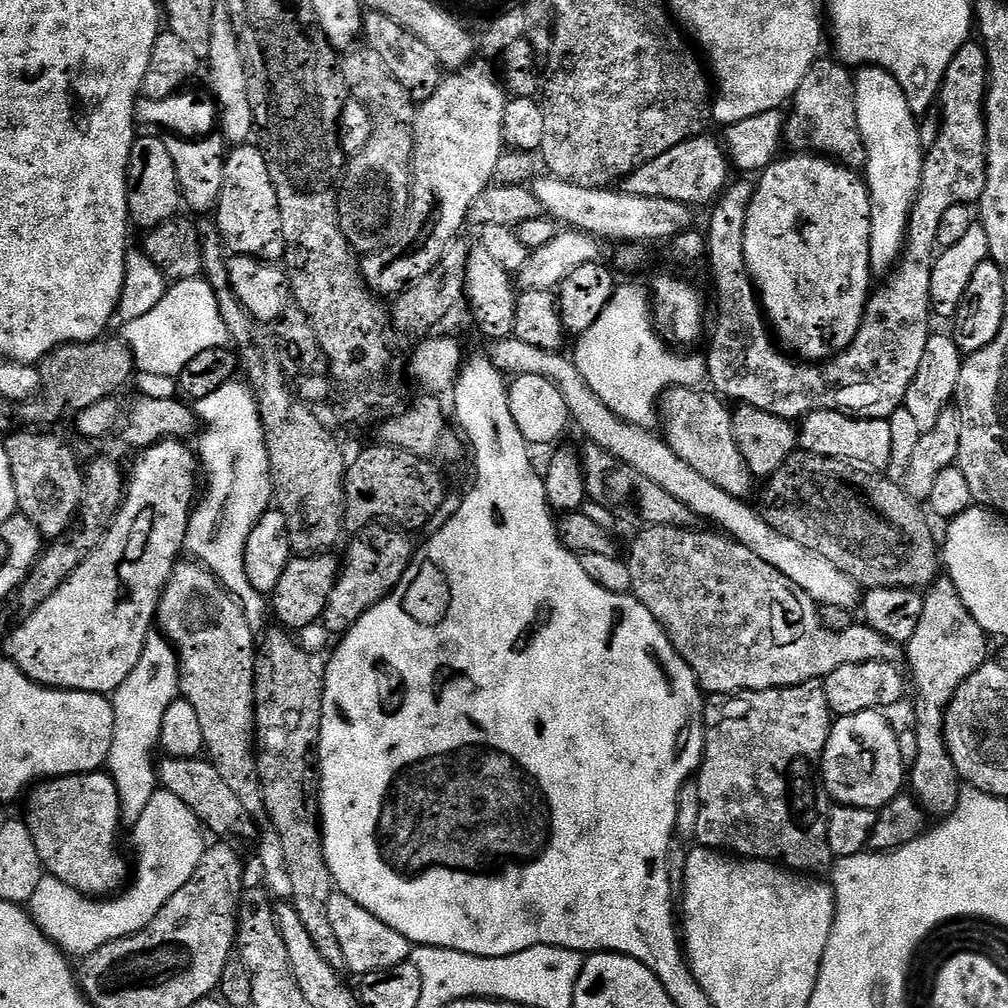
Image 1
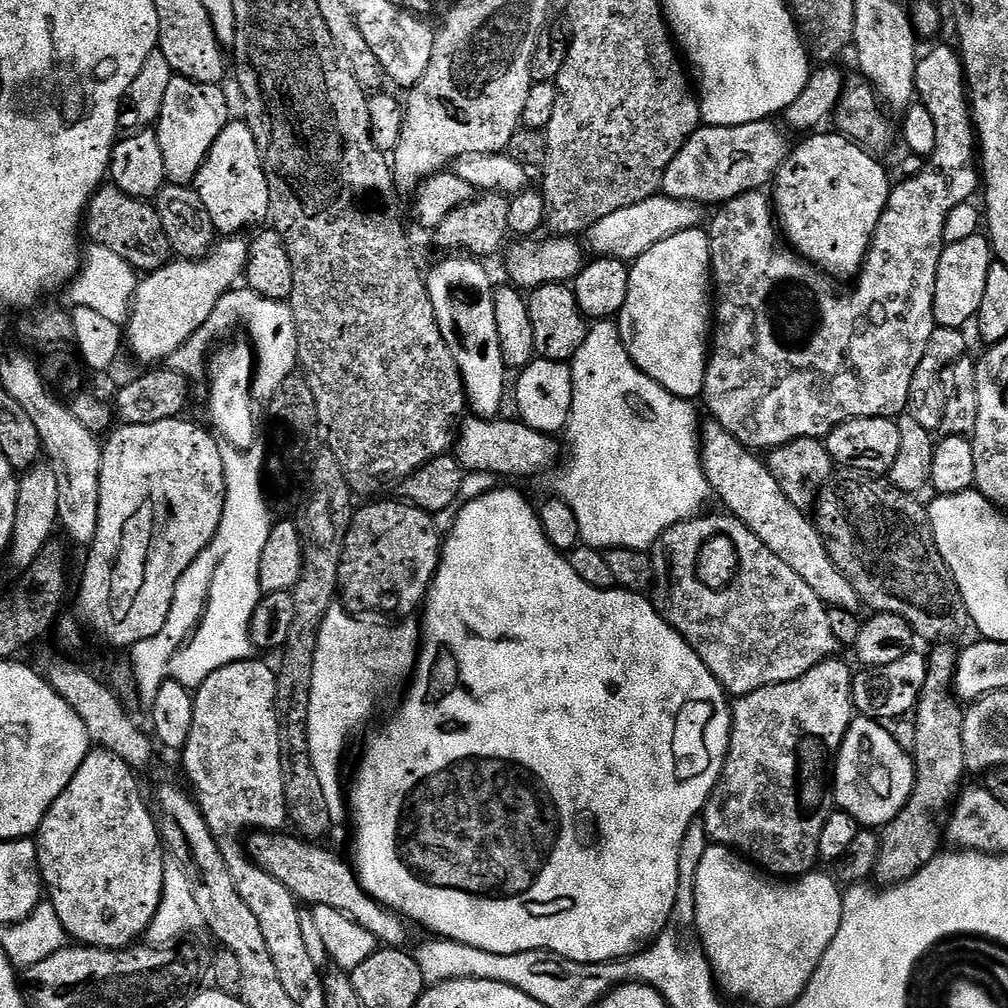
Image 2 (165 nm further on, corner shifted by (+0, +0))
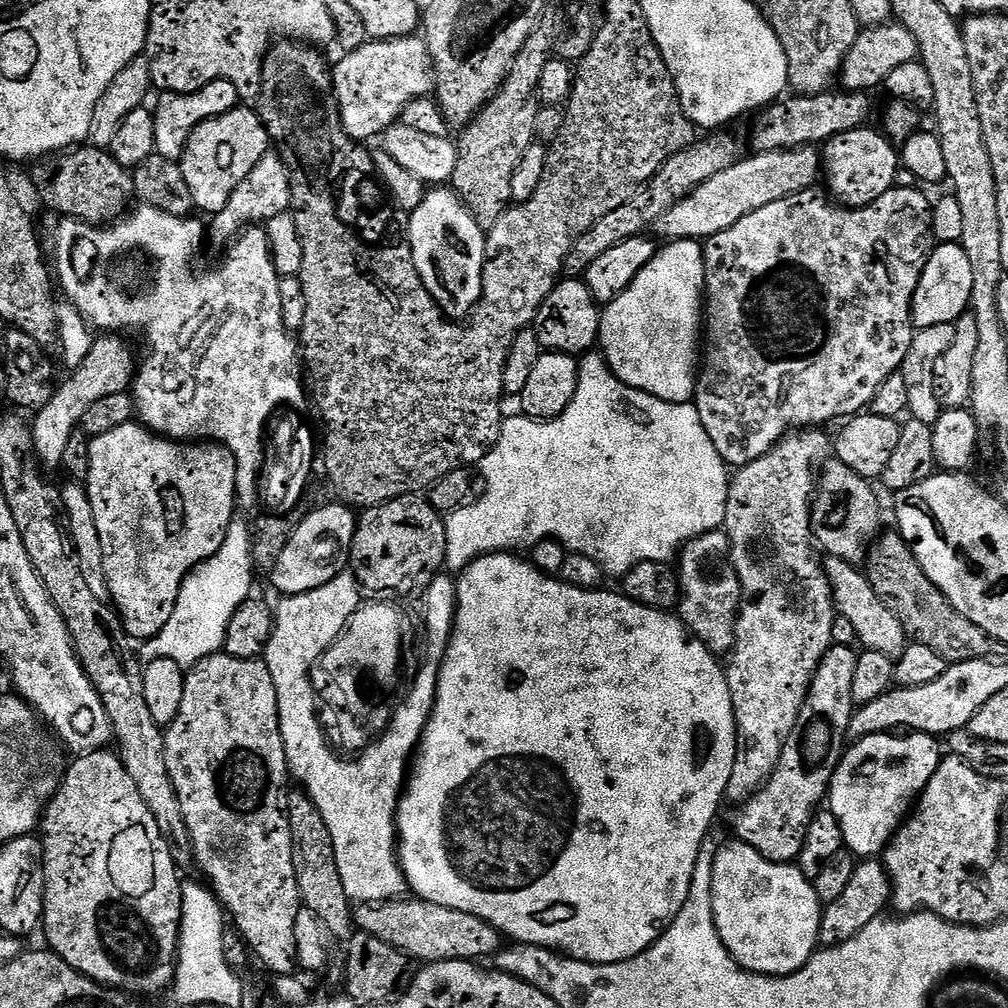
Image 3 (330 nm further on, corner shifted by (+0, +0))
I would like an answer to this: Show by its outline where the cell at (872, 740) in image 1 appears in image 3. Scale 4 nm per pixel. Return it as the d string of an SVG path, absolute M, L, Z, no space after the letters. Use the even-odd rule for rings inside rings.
M924 732L881 734L855 741L840 757L840 765L832 775L832 785L828 787L826 797L827 807L834 814L834 818L838 818L838 826L842 826L844 848L857 858L879 857L892 841L892 835L904 823L914 801L924 791L930 778L934 778L934 770L938 770L941 759L941 741L937 737L927 736Z

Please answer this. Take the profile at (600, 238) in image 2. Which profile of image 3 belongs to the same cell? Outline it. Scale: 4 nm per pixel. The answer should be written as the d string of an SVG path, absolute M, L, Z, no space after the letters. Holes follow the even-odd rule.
M815 147L791 148L785 152L756 152L752 157L742 158L730 170L722 170L722 174L714 174L694 189L682 202L670 206L662 218L654 226L657 237L665 236L665 241L699 240L718 234L734 222L746 218L746 214L754 214L754 210L762 210L762 206L770 206L770 202L778 202L787 196L809 191L812 184L822 176L822 156Z

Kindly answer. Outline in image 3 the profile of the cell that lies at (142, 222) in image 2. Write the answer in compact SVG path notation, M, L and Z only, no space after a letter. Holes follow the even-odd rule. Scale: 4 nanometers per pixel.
M77 146L65 151L57 164L52 158L41 159L32 172L36 188L46 203L53 204L61 212L61 217L93 226L114 224L133 207L132 200L136 196L133 173L123 168L111 151L100 146L88 147Z

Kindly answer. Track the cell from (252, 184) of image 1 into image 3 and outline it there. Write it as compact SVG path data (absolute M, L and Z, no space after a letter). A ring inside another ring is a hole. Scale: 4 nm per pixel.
M237 106L226 114L202 122L190 134L184 154L178 161L186 186L190 186L193 205L207 214L222 211L226 202L230 202L230 194L242 186L246 174L262 162L268 151L268 131L255 107Z

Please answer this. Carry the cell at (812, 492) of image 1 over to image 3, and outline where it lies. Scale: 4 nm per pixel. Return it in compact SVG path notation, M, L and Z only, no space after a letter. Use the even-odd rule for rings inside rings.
M891 531L877 536L868 549L866 575L870 586L874 586L886 606L894 610L905 632L915 643L930 646L934 654L942 654L944 660L953 664L991 657L994 647L992 637L987 636L978 626L974 626L970 618L958 614L954 606L950 606L946 594L942 594L942 590L938 590L938 586L934 586L934 582L926 578L922 566L918 566L918 558L914 558L910 546L901 538L899 531Z

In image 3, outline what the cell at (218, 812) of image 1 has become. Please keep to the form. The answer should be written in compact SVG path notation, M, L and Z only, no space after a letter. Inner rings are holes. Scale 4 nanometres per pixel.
M397 898L383 900L380 904L356 904L354 908L354 924L359 931L370 934L374 938L382 938L390 946L402 950L409 961L437 964L443 960L470 960L484 962L484 959L495 957L502 947L502 934L490 922L482 918L474 918L474 914L462 914L462 910L450 910L446 906L434 906L434 902L426 902L419 898Z

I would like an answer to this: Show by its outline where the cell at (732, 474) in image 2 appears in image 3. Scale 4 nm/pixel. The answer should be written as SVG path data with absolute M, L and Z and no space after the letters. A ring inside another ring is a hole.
M828 556L823 565L824 573L827 574L832 587L832 603L836 605L838 615L854 625L857 641L861 645L864 644L863 647L867 651L899 657L910 637L902 622L898 622L894 610L890 610L890 606L886 606L886 602L874 590L874 586L870 586L867 575L857 565L833 556Z

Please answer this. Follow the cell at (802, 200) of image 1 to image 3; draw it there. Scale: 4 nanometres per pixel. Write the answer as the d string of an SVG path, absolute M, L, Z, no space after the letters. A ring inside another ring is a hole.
M872 126L838 134L822 148L822 176L825 181L828 179L827 191L846 208L864 208L882 198L897 183L896 171L899 173L901 168L902 156L897 145Z

